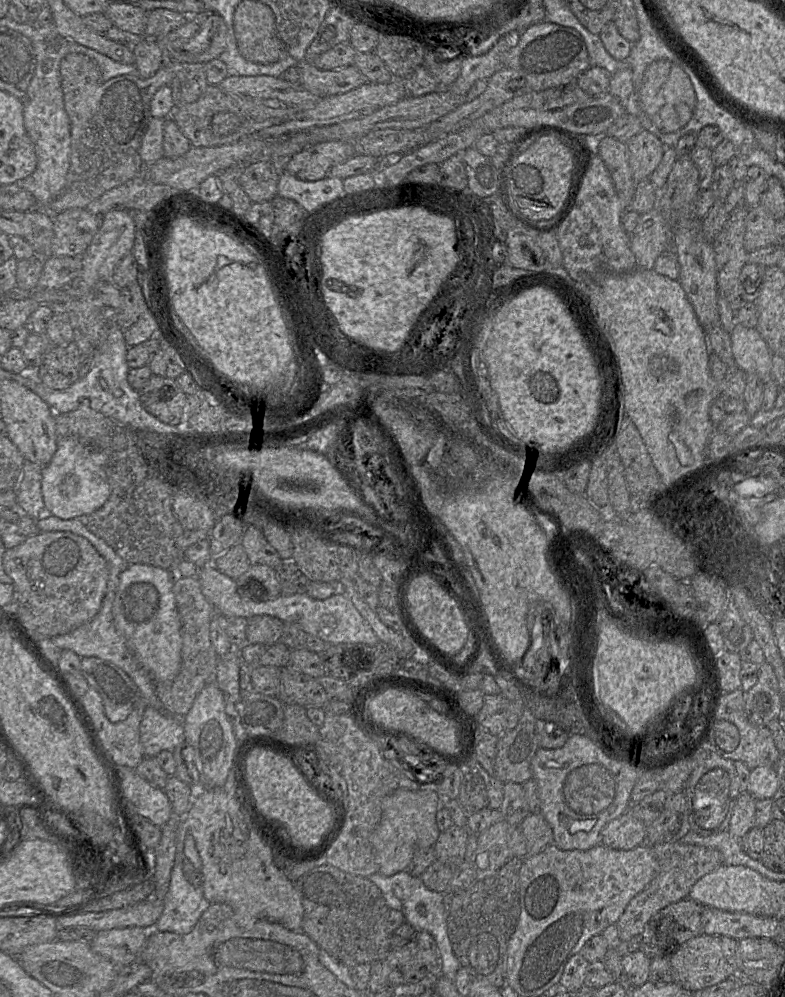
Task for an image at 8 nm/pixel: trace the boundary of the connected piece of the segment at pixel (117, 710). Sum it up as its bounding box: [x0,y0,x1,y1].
[80,657,141,723]

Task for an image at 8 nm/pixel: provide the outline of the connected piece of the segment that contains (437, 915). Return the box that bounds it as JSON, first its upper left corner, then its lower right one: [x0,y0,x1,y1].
[366,870,461,980]

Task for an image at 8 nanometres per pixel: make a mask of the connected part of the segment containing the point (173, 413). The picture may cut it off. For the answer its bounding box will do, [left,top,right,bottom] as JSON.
[139,375,187,423]

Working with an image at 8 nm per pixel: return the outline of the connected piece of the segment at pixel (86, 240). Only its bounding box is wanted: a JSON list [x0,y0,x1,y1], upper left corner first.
[51,208,103,257]

